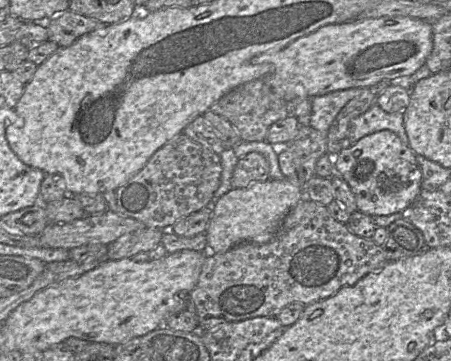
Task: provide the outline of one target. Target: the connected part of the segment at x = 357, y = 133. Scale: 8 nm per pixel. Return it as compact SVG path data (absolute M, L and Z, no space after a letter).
M376 102L366 112L351 120L350 144L354 145L364 136L383 130L394 132L404 145L408 145L403 113L387 113Z

